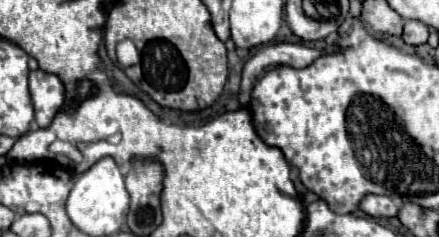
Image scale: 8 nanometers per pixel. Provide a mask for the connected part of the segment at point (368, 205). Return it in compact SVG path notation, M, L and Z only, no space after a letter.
M365 195L359 207L371 217L395 217L397 215L397 205L387 195Z

